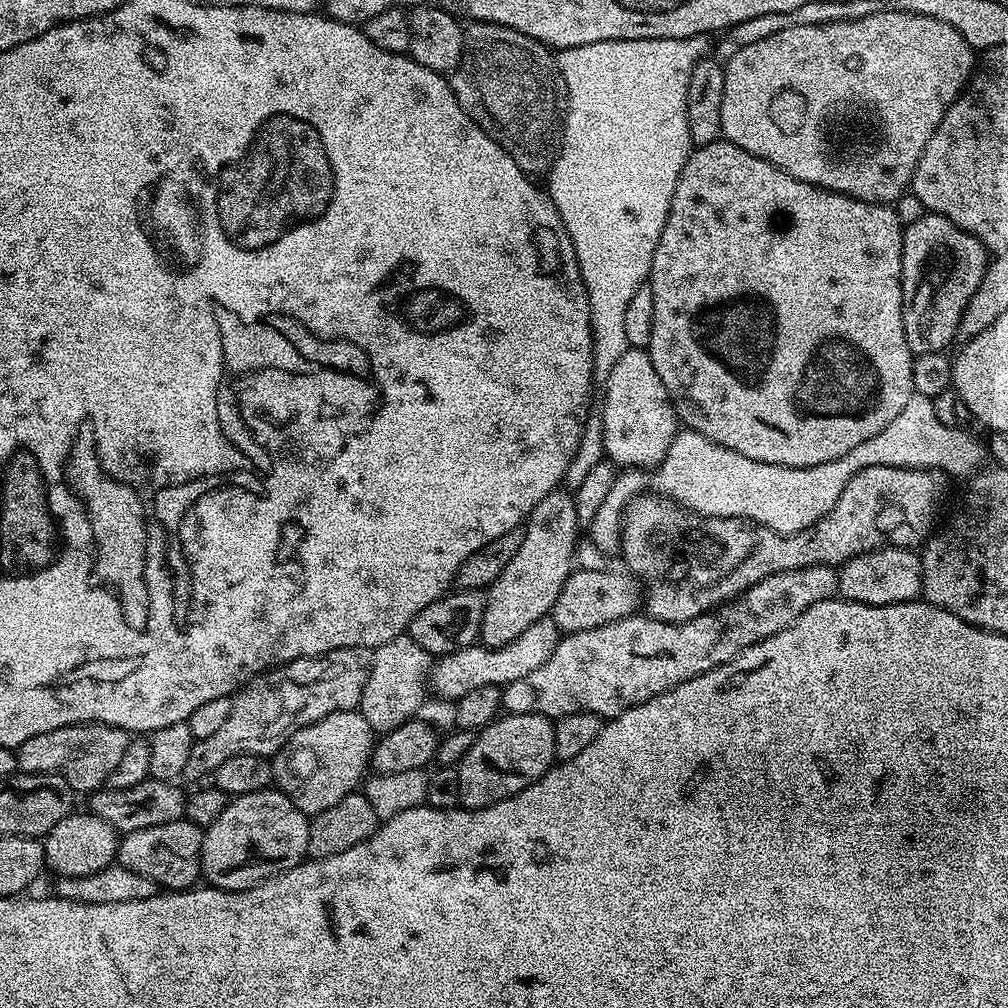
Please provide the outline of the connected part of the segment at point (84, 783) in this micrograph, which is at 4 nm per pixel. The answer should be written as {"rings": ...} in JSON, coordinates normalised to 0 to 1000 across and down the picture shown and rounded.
{"rings":[[[70,718],[46,728],[34,728],[15,743],[16,760],[21,767],[60,770],[72,787],[90,788],[106,779],[109,768],[121,753],[129,730],[108,718]]]}

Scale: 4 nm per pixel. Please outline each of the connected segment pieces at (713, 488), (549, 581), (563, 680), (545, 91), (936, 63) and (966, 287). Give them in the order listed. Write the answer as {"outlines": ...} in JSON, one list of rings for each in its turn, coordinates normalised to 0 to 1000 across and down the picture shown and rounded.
{"outlines":[[[[908,391],[901,396],[899,403],[895,403],[895,407],[889,412],[887,419],[883,419],[875,427],[871,427],[871,431],[867,431],[867,435],[859,435],[859,438],[847,442],[847,446],[835,450],[835,454],[831,454],[827,458],[815,458],[812,462],[804,462],[803,464],[781,464],[775,460],[752,458],[748,454],[740,454],[728,446],[717,444],[715,440],[701,437],[694,429],[675,427],[665,438],[659,456],[651,461],[646,471],[637,464],[624,464],[611,468],[608,481],[602,488],[602,493],[598,495],[593,510],[590,510],[587,518],[582,521],[581,528],[583,526],[582,531],[593,542],[593,546],[597,546],[600,550],[614,549],[615,521],[619,519],[621,502],[631,492],[640,491],[646,485],[643,483],[648,480],[651,483],[648,485],[654,491],[670,496],[672,501],[678,502],[684,509],[691,512],[719,512],[720,514],[747,516],[749,520],[755,520],[764,526],[777,528],[778,531],[783,532],[791,528],[791,521],[803,524],[808,522],[808,518],[812,518],[816,512],[823,510],[823,506],[827,506],[827,498],[831,498],[831,490],[835,490],[835,486],[839,486],[839,478],[850,472],[856,464],[863,462],[928,464],[941,473],[956,472],[955,474],[960,474],[977,463],[976,456],[978,460],[978,444],[973,438],[971,440],[956,425],[935,423],[935,419],[931,419],[931,414],[927,412],[925,394]]],[[[553,486],[542,490],[542,494],[530,502],[519,521],[520,533],[518,542],[514,542],[514,550],[502,558],[502,565],[498,565],[482,584],[475,638],[482,643],[501,643],[518,629],[518,625],[530,621],[530,617],[547,608],[562,573],[569,566],[573,539],[571,527],[576,524],[566,487]]],[[[813,560],[764,569],[756,573],[756,577],[744,581],[722,598],[676,619],[662,619],[656,615],[649,615],[642,609],[632,609],[610,615],[601,621],[593,621],[589,625],[564,627],[557,630],[550,649],[546,649],[546,653],[542,653],[542,657],[534,661],[534,665],[522,669],[522,673],[514,673],[514,677],[499,680],[499,705],[504,708],[534,708],[545,712],[574,706],[588,706],[596,712],[614,710],[623,702],[639,698],[645,692],[663,687],[685,673],[728,655],[739,643],[785,623],[797,607],[804,605],[804,601],[826,594],[830,587],[830,564]]],[[[472,22],[467,27],[462,32],[463,60],[458,67],[460,75],[452,73],[446,79],[454,105],[458,105],[460,112],[467,119],[471,119],[491,143],[508,155],[513,165],[525,176],[532,177],[535,171],[547,171],[548,163],[558,147],[558,132],[563,106],[562,81],[552,63],[549,49],[497,24]]],[[[867,10],[862,16],[850,20],[828,20],[822,24],[785,24],[780,30],[772,30],[772,34],[764,34],[764,38],[756,38],[756,42],[748,42],[732,50],[732,54],[728,54],[728,58],[724,58],[724,62],[718,64],[714,129],[721,142],[732,144],[745,155],[762,160],[798,183],[808,183],[835,194],[846,194],[848,198],[858,198],[860,202],[881,202],[898,193],[905,181],[905,170],[909,168],[915,149],[919,149],[919,141],[923,141],[931,121],[935,121],[938,109],[956,90],[965,70],[966,49],[960,45],[958,38],[954,38],[946,26],[910,12]]],[[[918,212],[897,226],[893,273],[897,289],[895,319],[905,350],[935,349],[944,336],[949,336],[954,312],[966,288],[970,288],[981,261],[982,251],[976,241],[937,214]]]]}

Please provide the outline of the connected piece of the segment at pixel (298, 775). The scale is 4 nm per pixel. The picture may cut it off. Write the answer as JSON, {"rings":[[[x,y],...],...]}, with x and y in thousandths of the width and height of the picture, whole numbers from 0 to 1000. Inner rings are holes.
{"rings":[[[356,704],[332,706],[308,720],[297,722],[273,746],[268,754],[270,773],[273,781],[281,786],[284,792],[288,792],[288,796],[292,796],[292,800],[296,800],[296,804],[300,804],[303,810],[309,812],[319,804],[327,804],[327,800],[331,800],[331,796],[339,796],[339,792],[343,792],[348,786],[352,786],[358,781],[367,762],[370,741],[369,721]]]}

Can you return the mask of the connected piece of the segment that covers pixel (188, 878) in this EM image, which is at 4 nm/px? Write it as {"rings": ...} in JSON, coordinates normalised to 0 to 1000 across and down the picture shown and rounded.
{"rings":[[[186,812],[165,815],[165,819],[149,819],[145,823],[126,826],[117,837],[117,855],[125,863],[133,863],[133,867],[149,871],[160,882],[187,883],[200,869],[198,844],[201,834],[200,822]]]}

